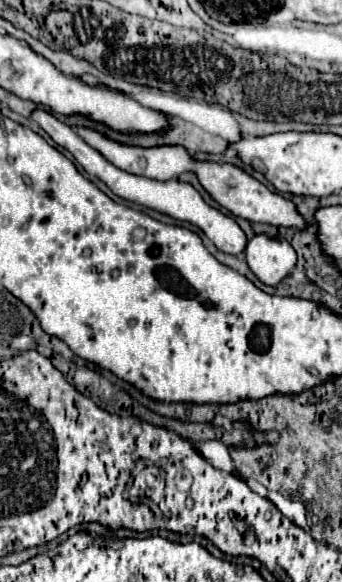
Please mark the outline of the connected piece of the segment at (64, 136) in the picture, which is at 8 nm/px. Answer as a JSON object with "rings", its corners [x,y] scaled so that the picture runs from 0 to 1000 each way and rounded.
{"rings":[[[111,187],[111,191],[94,194],[94,204],[99,204],[175,253],[199,256],[199,259],[216,266],[216,273],[246,287],[251,297],[281,301],[292,311],[304,311],[310,321],[316,321],[333,335],[345,335],[345,338],[357,338],[357,342],[368,342],[368,345],[421,352],[421,356],[433,356],[433,359],[468,363],[468,366],[480,366],[480,369],[497,369],[497,373],[509,373],[509,376],[520,376],[520,380],[550,380],[550,383],[573,387],[573,390],[591,393],[596,404],[602,404],[643,431],[655,431],[655,435],[696,438],[696,435],[713,431],[713,424],[719,424],[719,404],[713,404],[713,397],[696,390],[696,383],[690,383],[678,373],[667,373],[667,369],[643,366],[637,359],[614,356],[614,352],[591,342],[591,335],[585,335],[556,314],[532,314],[532,311],[520,311],[520,308],[456,311],[456,308],[433,308],[433,304],[415,304],[415,301],[368,297],[368,294],[345,290],[339,284],[327,284],[316,273],[304,273],[281,256],[269,256],[251,242],[240,242],[234,232],[222,232],[199,215],[187,215],[181,208],[170,208],[152,194]]]}

